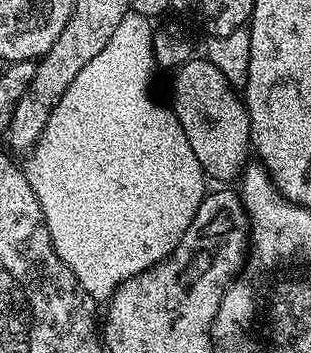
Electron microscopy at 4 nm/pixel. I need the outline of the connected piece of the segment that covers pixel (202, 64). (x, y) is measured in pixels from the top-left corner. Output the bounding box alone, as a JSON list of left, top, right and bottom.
[173,56,251,184]

